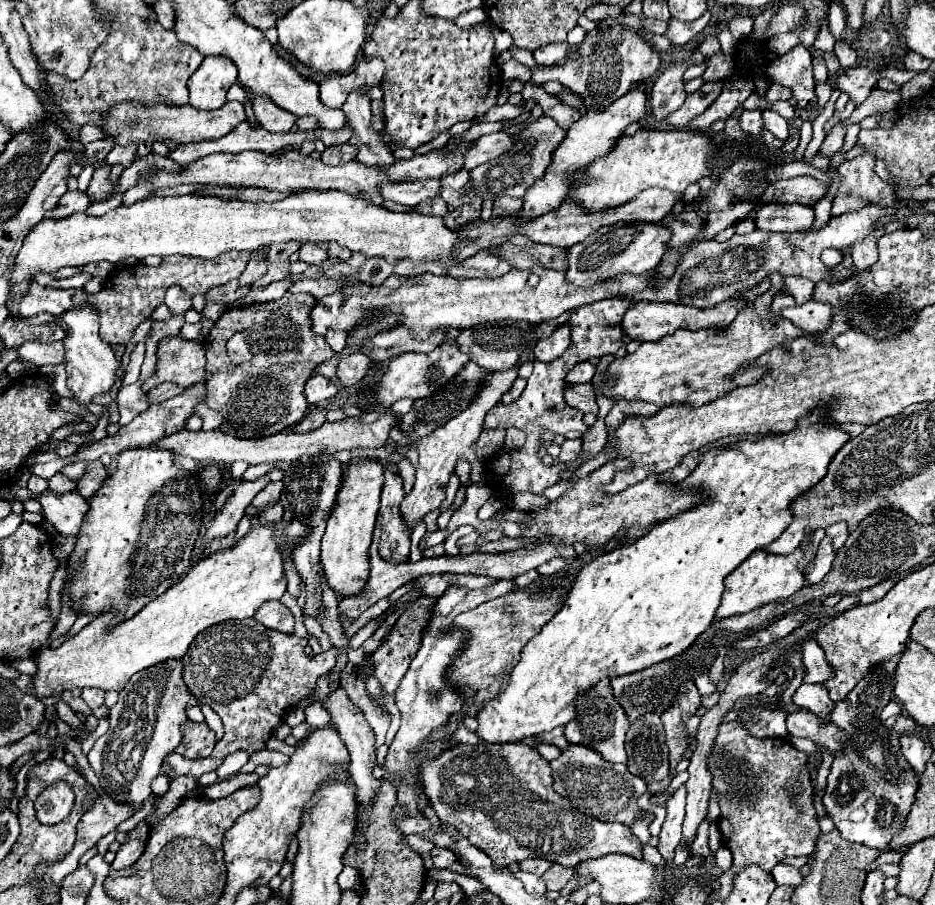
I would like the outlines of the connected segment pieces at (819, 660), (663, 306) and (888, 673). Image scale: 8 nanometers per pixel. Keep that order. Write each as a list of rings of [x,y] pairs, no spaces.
[[[807,640],[803,644],[803,664],[807,668],[807,676],[803,682],[819,682],[819,678],[833,678],[835,670],[827,662],[823,648],[815,640]]]
[[[641,300],[635,306],[631,306],[621,322],[623,334],[629,336],[631,340],[637,342],[653,342],[665,334],[671,334],[671,330],[677,328],[691,328],[691,330],[699,330],[699,328],[723,328],[727,324],[731,324],[737,316],[737,312],[745,306],[745,302],[737,302],[737,300],[727,300],[717,304],[715,308],[709,310],[699,310],[699,308],[689,308],[683,304],[669,304],[669,302],[647,302]]]
[[[905,650],[889,658],[885,664],[875,664],[847,694],[847,698],[835,702],[833,710],[829,712],[829,720],[849,734],[849,744],[843,754],[833,760],[823,796],[825,810],[845,840],[877,850],[889,850],[889,840],[897,832],[903,832],[917,790],[913,770],[901,756],[899,736],[891,736],[879,718],[881,710],[891,700],[891,692],[897,684],[895,668],[903,654]]]

